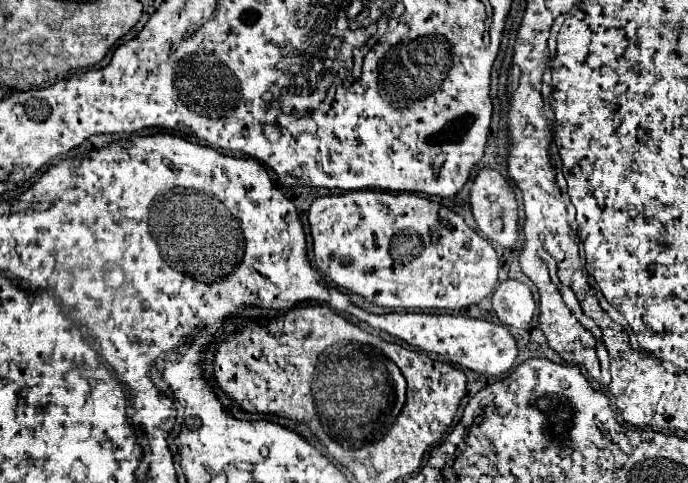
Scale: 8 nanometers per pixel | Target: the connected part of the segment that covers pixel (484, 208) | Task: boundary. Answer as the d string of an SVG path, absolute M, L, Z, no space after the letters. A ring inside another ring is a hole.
M481 168L477 172L477 176L473 178L469 204L471 204L473 218L475 218L479 230L485 238L499 242L501 246L513 248L513 244L517 240L517 200L515 200L513 188L509 186L509 182L497 170Z

